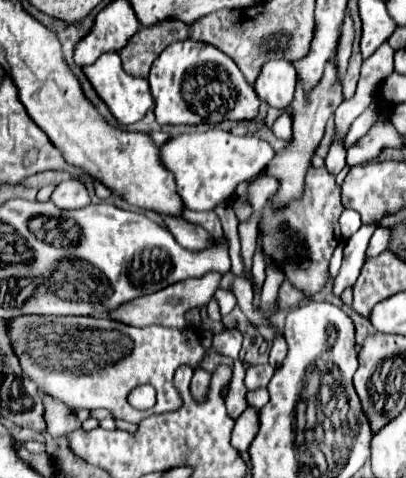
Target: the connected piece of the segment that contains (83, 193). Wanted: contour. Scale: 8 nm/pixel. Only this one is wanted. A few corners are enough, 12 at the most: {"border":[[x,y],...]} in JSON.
{"border":[[79,179],[63,181],[51,193],[59,209],[81,209],[91,203]]}

